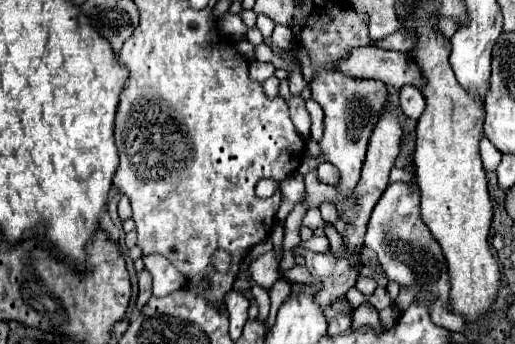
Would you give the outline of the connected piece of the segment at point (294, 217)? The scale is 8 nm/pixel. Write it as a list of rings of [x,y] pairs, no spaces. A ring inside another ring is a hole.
[[[296,204],[294,210],[288,214],[284,222],[284,242],[282,242],[282,251],[292,250],[294,246],[300,244],[300,222],[302,216],[306,214],[306,208],[302,204]]]

